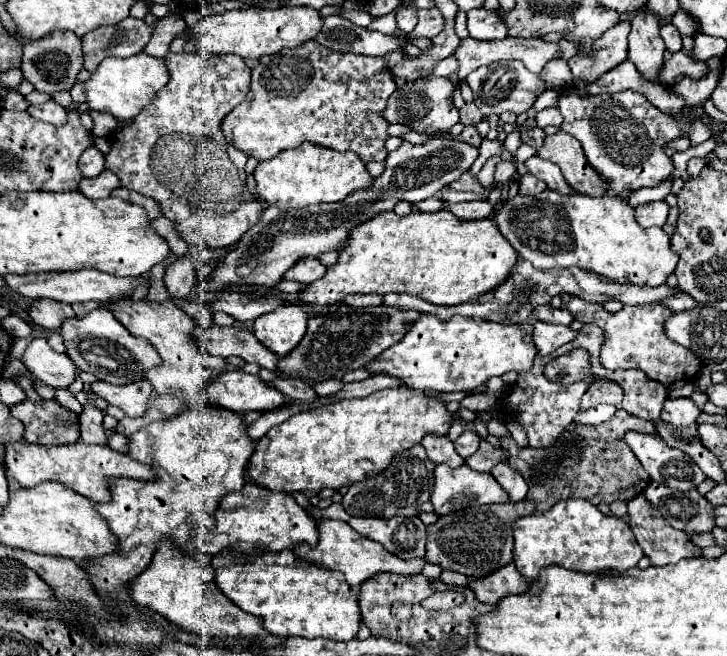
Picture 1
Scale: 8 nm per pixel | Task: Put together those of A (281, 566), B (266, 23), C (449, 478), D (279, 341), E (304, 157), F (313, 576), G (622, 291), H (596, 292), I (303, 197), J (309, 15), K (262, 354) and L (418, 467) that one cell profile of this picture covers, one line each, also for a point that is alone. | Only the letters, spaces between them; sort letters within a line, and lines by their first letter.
A F
B J
C
D
E I
G H
K
L

